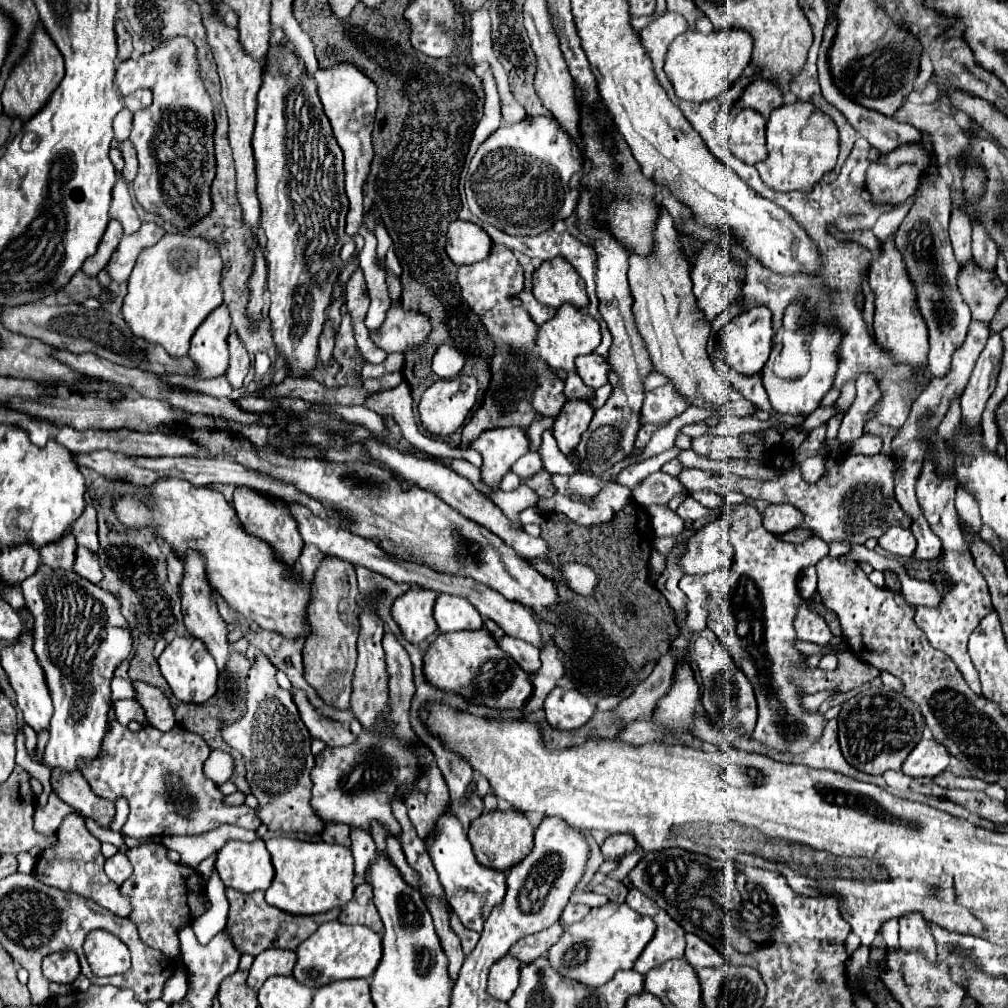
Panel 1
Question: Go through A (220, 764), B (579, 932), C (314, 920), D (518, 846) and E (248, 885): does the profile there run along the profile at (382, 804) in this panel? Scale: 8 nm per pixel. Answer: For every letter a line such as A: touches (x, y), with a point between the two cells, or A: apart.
A: apart
B: apart
C: apart
D: apart
E: apart

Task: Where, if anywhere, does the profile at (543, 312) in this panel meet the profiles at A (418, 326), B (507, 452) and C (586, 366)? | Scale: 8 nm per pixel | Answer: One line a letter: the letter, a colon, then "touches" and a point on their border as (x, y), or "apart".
A: apart
B: apart
C: apart

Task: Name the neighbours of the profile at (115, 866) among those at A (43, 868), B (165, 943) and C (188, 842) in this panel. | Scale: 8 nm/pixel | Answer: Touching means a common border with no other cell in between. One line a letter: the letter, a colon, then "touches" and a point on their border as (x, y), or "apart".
A: touches (107, 875)
B: touches (131, 866)
C: apart

